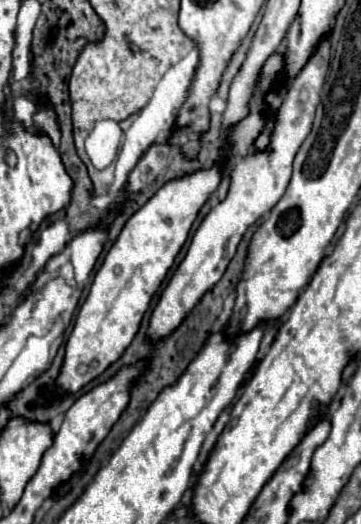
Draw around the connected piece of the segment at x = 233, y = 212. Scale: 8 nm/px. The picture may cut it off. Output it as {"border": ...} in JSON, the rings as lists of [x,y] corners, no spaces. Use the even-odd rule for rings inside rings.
{"border":[[[322,37],[316,45],[314,55],[308,59],[302,71],[296,77],[292,77],[286,89],[282,105],[278,107],[274,117],[274,127],[270,133],[268,147],[262,151],[254,149],[242,161],[236,161],[232,165],[228,195],[204,217],[202,225],[198,227],[184,261],[176,269],[174,277],[170,279],[168,287],[164,289],[150,317],[150,337],[166,337],[170,329],[176,329],[182,323],[182,317],[190,313],[190,309],[200,301],[200,297],[220,281],[248,227],[254,225],[264,213],[268,213],[286,191],[292,173],[292,161],[302,141],[308,137],[312,129],[314,111],[316,105],[320,103],[320,91],[324,85],[328,65],[330,65],[330,37]]]}

